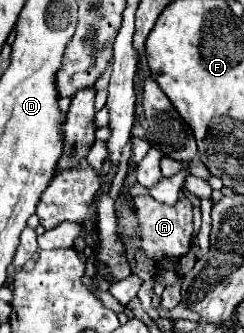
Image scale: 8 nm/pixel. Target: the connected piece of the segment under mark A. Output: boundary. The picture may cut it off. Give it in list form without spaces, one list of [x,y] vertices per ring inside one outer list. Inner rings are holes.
[[[138,195],[132,201],[134,201],[138,227],[140,227],[140,249],[146,253],[146,257],[154,261],[160,261],[164,257],[170,257],[170,259],[184,257],[192,243],[192,205],[190,201],[182,197],[172,207],[154,201],[150,195]]]

